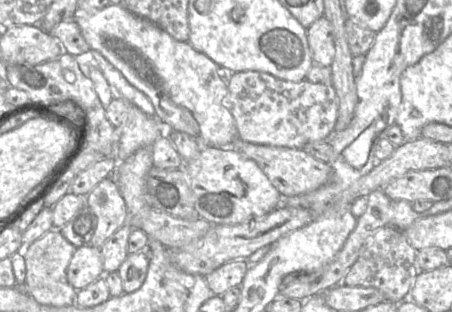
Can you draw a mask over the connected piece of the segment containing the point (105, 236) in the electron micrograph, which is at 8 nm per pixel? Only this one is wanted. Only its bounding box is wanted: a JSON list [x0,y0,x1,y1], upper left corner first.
[85,168,129,248]

